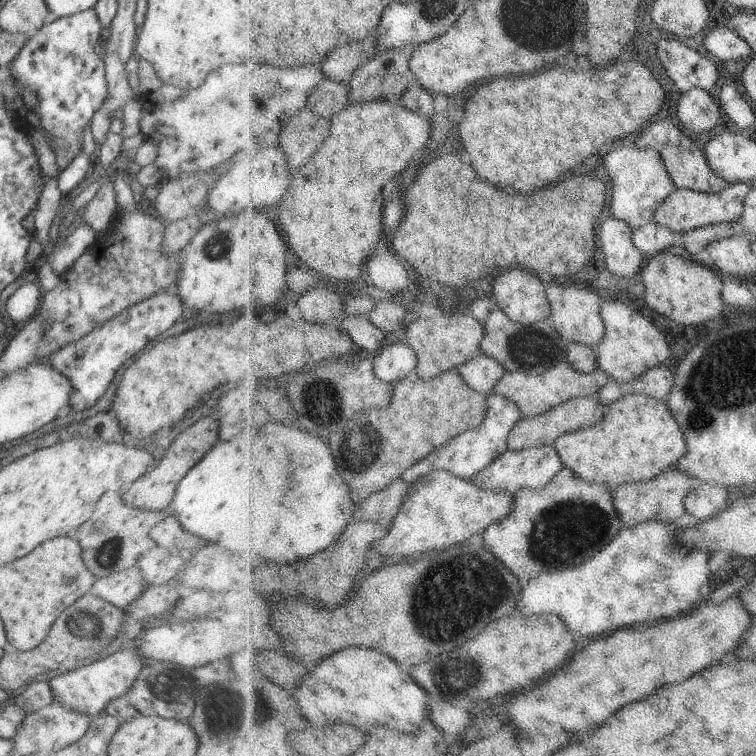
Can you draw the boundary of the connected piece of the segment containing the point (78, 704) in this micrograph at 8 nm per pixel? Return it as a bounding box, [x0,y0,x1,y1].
[47,644,148,718]

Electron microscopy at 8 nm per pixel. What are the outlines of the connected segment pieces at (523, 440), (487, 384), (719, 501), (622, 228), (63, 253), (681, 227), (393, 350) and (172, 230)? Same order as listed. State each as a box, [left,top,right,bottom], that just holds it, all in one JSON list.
[[509,397,609,451],[459,352,507,394],[686,483,729,521],[599,215,649,278],[45,223,96,276],[655,182,750,235],[375,340,418,386],[161,215,201,256]]

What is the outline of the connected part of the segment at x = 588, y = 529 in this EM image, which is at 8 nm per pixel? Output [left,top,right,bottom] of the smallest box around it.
[484,467,623,589]

